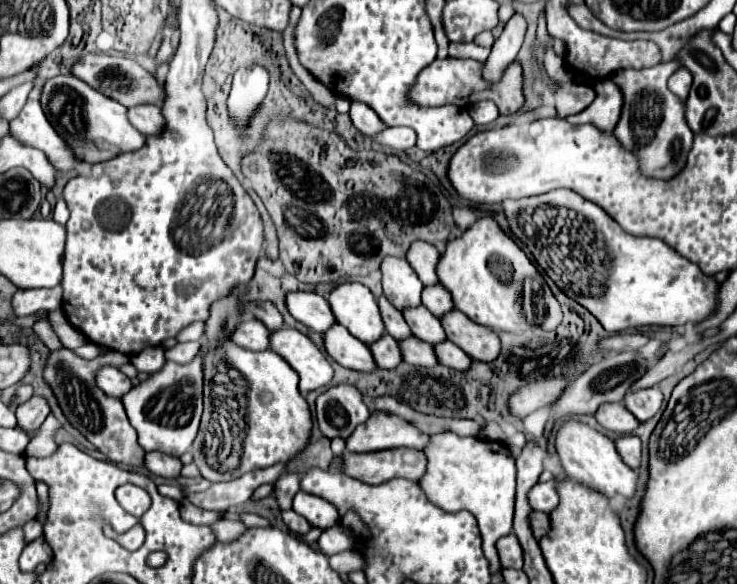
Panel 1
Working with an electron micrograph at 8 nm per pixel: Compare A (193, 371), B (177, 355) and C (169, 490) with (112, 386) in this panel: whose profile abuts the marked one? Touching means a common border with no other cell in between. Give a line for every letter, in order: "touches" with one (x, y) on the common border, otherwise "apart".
A: touches (126, 392)
B: apart
C: apart

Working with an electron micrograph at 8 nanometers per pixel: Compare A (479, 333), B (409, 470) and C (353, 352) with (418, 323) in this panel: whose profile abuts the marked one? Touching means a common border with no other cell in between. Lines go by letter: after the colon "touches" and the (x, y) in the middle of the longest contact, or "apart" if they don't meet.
A: touches (443, 328)
B: apart
C: apart

